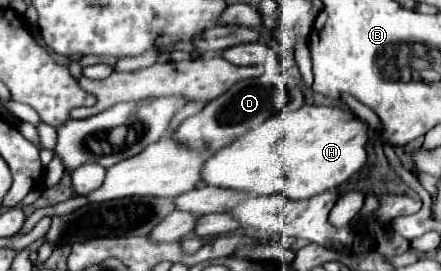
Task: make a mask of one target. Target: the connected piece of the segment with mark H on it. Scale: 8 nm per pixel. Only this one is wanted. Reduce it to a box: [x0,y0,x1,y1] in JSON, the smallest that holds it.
[201,104,369,200]

